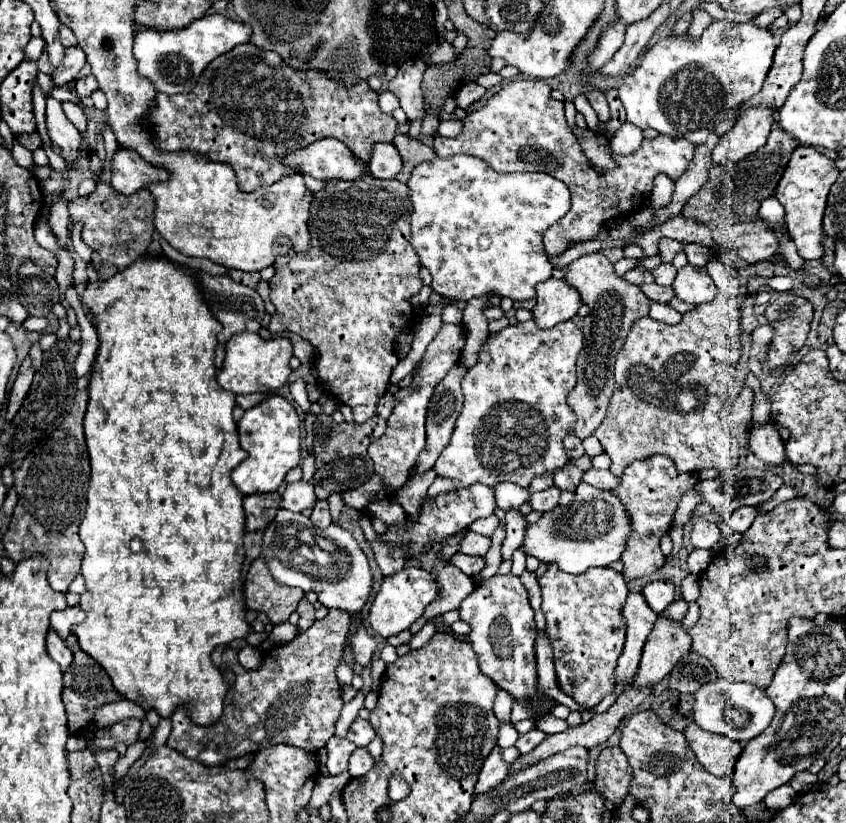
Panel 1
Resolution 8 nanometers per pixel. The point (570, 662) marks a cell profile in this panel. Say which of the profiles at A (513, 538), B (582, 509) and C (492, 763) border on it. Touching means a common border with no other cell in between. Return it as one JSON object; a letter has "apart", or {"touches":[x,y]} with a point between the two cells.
{"A":"apart","B":{"touches":[574,573]},"C":"apart"}

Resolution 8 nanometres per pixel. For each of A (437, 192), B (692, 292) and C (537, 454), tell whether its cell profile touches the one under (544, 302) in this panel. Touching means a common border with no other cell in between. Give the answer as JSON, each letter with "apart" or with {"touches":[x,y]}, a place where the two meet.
{"A":{"touches":[539,284]},"B":"apart","C":{"touches":[548,328]}}

